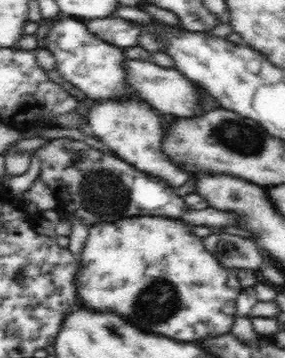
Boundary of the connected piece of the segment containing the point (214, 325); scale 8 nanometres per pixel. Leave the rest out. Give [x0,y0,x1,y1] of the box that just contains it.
[75,215,238,341]

